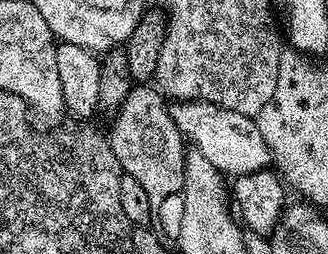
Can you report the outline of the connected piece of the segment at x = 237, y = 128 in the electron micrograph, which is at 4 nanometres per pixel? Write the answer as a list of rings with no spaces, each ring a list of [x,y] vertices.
[[[201,100],[175,102],[170,105],[173,122],[188,141],[193,143],[194,151],[205,154],[209,162],[217,166],[219,172],[234,178],[264,171],[272,163],[271,152],[267,149],[265,138],[261,138],[258,123],[245,114],[219,108]]]

